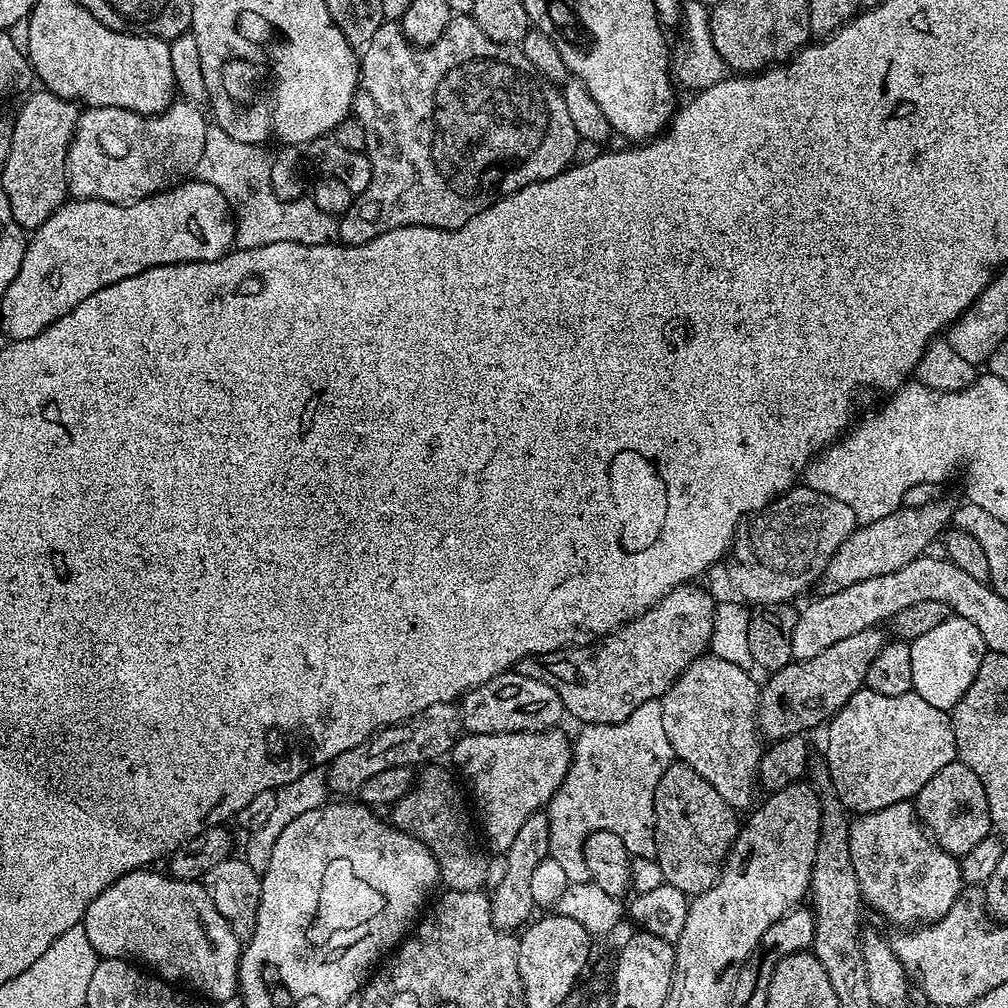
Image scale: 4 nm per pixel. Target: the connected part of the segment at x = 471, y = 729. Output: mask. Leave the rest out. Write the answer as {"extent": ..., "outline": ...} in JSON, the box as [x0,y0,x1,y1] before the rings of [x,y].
{"extent":[458,670,565,734],"outline":[[[514,670],[490,678],[482,686],[470,690],[459,701],[458,709],[465,733],[510,734],[511,732],[547,732],[555,729],[560,719],[565,719],[564,703],[560,695],[546,682],[526,678]]]}

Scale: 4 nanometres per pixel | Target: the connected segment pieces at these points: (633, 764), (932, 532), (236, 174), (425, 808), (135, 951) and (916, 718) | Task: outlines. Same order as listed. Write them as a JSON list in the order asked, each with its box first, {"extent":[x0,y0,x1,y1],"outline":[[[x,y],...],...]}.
[{"extent":[546,700,672,884],"outline":[[[660,700],[642,702],[630,718],[617,724],[585,724],[579,729],[576,740],[572,744],[572,765],[568,767],[562,786],[546,805],[548,813],[548,855],[558,862],[566,873],[569,884],[582,883],[588,871],[584,865],[584,843],[590,834],[598,830],[610,830],[622,838],[626,850],[633,857],[651,861],[656,854],[654,838],[654,790],[666,774],[672,763],[672,747],[670,738],[666,738],[666,730],[662,727],[662,706]]]},{"extent":[818,498,954,596],"outline":[[[947,498],[934,502],[926,502],[926,506],[913,508],[899,507],[896,512],[886,515],[876,522],[861,524],[838,550],[826,562],[826,570],[820,576],[818,588],[823,595],[829,596],[838,590],[846,590],[846,586],[854,586],[858,582],[866,582],[866,578],[882,578],[882,574],[894,574],[894,570],[902,570],[902,566],[910,566],[920,556],[929,551],[932,543],[943,537],[952,523],[954,504]]]},{"extent":[194,126,308,248],"outline":[[[209,126],[206,130],[206,146],[202,150],[202,159],[198,161],[198,166],[194,173],[195,179],[206,182],[210,186],[214,186],[214,190],[218,190],[227,200],[234,200],[236,204],[240,204],[240,210],[242,210],[242,232],[236,232],[236,239],[234,241],[236,248],[257,248],[263,244],[269,244],[270,242],[280,241],[296,241],[299,244],[303,244],[308,240],[308,232],[302,232],[299,236],[293,236],[290,239],[289,235],[285,235],[284,230],[268,230],[263,228],[261,224],[254,224],[254,222],[248,222],[248,216],[246,216],[246,184],[248,184],[248,166],[254,162],[254,150],[252,150],[252,144],[250,142],[238,142],[238,138],[230,138],[230,134],[226,134],[226,130],[215,126]]]},{"extent":[390,762,490,892],"outline":[[[433,762],[419,769],[418,775],[413,779],[412,789],[397,804],[392,805],[390,823],[393,828],[413,836],[428,847],[440,868],[439,883],[444,884],[445,889],[454,892],[479,892],[485,887],[490,860],[485,849],[478,843],[477,833],[476,836],[472,833],[474,816],[469,805],[468,808],[464,805],[465,793],[457,777],[452,777],[440,766]]]},{"extent":[82,870,242,1002],"outline":[[[156,870],[126,874],[118,878],[114,886],[102,890],[102,894],[94,898],[94,902],[90,902],[82,921],[90,946],[96,951],[97,957],[105,960],[127,960],[147,966],[161,980],[167,980],[176,986],[189,984],[193,993],[201,992],[196,993],[201,997],[209,996],[217,1002],[233,999],[240,983],[242,941],[230,930],[222,914],[218,914],[212,895],[203,883],[175,880],[171,874],[164,873],[163,876],[160,872],[152,871]]]},{"extent":[826,687,957,814],"outline":[[[863,687],[838,710],[826,725],[828,731],[828,756],[826,763],[830,770],[832,788],[838,794],[845,808],[852,814],[863,814],[894,806],[894,802],[912,800],[942,770],[942,766],[957,759],[956,743],[952,733],[949,713],[938,706],[930,706],[926,698],[917,692],[907,692],[897,696],[874,694]]]}]

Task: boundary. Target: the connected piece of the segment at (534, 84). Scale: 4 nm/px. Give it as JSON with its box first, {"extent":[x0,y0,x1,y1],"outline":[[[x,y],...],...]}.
{"extent":[339,14,581,244],"outline":[[[456,14],[452,21],[442,30],[442,38],[428,48],[417,48],[404,37],[404,31],[399,23],[385,22],[374,30],[374,38],[363,45],[359,53],[360,77],[356,83],[356,97],[352,99],[352,112],[356,120],[366,126],[366,146],[364,151],[370,158],[370,186],[366,190],[355,193],[350,210],[346,210],[339,217],[340,239],[342,244],[365,244],[378,234],[386,234],[390,230],[398,230],[402,226],[430,226],[431,228],[460,228],[474,214],[486,210],[503,196],[514,194],[534,182],[542,182],[546,178],[554,178],[558,173],[569,167],[575,158],[575,147],[581,140],[574,130],[574,121],[566,111],[564,93],[557,85],[549,82],[522,54],[522,50],[515,44],[499,44],[486,34],[482,34],[480,27],[472,20],[471,15]]]}

